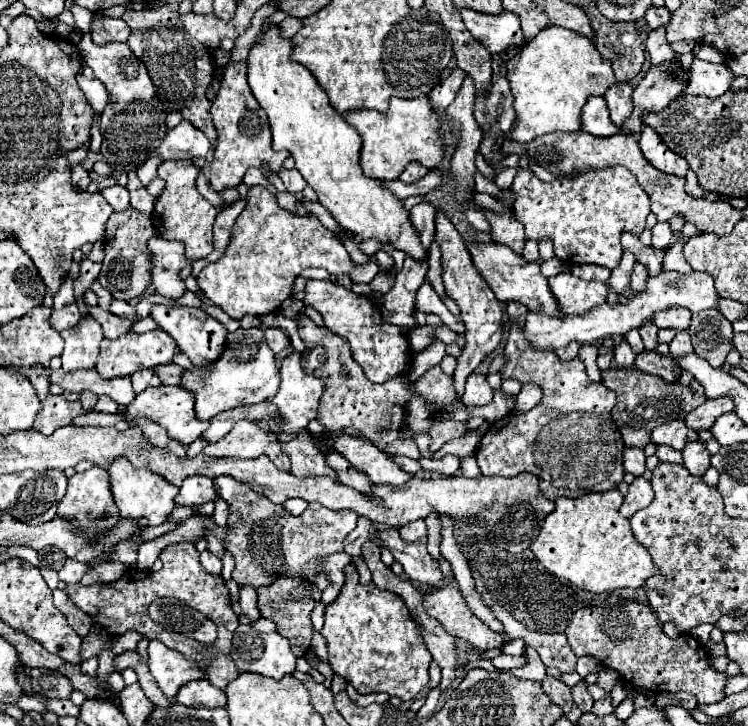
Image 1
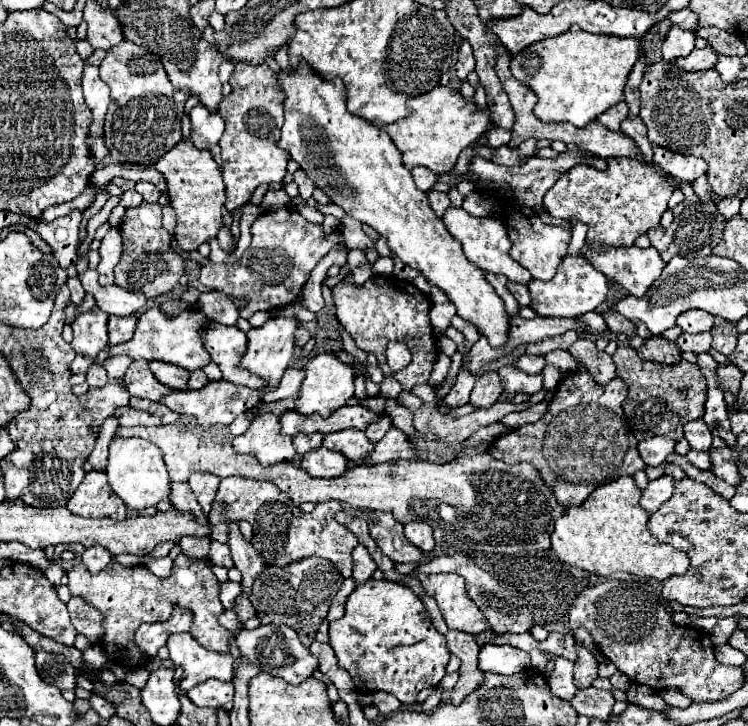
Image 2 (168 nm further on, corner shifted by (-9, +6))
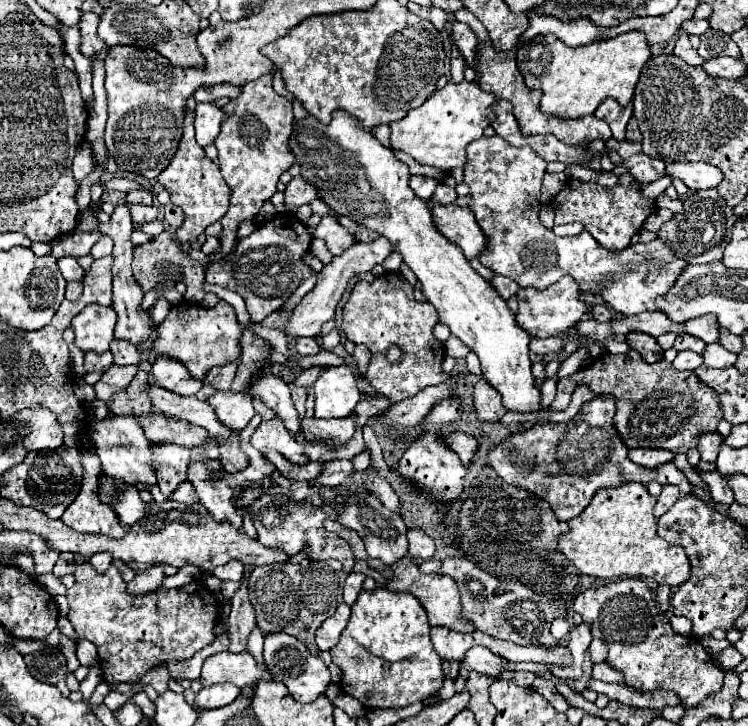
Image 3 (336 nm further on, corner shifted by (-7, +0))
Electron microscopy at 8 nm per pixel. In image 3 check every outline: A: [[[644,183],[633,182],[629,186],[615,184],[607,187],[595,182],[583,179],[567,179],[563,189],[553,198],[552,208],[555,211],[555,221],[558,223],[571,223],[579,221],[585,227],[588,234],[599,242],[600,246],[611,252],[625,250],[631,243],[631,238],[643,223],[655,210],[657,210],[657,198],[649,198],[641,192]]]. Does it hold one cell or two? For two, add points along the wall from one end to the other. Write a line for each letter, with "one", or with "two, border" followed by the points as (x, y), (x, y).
A: one

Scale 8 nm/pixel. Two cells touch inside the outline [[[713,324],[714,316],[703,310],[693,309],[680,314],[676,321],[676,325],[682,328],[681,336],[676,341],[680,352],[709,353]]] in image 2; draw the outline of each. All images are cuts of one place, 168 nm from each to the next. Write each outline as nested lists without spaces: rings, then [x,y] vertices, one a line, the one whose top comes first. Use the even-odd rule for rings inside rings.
[[[698,309],[683,312],[676,321],[676,325],[682,328],[682,332],[689,334],[710,332],[713,324],[714,316]]]
[[[682,332],[681,336],[677,338],[677,348],[680,352],[694,352],[701,354],[702,352],[709,353],[712,347],[712,336],[710,332],[689,334]]]

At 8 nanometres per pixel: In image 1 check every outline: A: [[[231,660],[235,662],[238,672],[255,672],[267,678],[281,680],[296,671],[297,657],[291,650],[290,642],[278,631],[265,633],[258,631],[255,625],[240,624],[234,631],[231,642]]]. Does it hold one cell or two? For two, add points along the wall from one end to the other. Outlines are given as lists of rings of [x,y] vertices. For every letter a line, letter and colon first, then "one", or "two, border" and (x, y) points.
A: one

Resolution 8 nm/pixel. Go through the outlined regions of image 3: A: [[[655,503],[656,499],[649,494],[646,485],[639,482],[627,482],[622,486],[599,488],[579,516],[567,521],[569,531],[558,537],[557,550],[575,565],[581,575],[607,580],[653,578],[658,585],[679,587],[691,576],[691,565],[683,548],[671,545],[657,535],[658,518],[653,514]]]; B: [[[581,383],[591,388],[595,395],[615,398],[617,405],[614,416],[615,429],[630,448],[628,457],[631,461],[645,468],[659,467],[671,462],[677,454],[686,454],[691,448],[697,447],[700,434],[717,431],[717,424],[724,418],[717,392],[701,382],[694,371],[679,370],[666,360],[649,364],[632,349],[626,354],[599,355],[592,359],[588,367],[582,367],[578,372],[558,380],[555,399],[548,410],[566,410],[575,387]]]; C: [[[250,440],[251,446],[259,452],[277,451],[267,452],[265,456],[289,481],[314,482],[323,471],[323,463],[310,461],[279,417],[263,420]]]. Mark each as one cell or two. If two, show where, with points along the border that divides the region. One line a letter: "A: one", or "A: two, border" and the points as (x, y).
A: one
B: two, border (630, 449), (634, 447), (655, 447), (668, 449), (675, 454)
C: two, border (277, 452), (295, 464), (309, 461)

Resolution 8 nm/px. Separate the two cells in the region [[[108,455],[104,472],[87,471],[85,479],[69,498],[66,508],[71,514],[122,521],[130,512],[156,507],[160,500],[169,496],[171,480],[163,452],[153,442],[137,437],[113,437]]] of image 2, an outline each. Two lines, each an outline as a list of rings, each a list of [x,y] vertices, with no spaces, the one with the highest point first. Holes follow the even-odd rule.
[[[113,437],[108,455],[104,471],[109,488],[125,503],[129,512],[135,513],[148,506],[156,507],[160,500],[169,496],[171,480],[163,452],[153,442],[137,437]]]
[[[87,471],[85,479],[69,498],[66,508],[73,515],[114,519],[115,522],[130,516],[125,503],[109,488],[105,471]]]

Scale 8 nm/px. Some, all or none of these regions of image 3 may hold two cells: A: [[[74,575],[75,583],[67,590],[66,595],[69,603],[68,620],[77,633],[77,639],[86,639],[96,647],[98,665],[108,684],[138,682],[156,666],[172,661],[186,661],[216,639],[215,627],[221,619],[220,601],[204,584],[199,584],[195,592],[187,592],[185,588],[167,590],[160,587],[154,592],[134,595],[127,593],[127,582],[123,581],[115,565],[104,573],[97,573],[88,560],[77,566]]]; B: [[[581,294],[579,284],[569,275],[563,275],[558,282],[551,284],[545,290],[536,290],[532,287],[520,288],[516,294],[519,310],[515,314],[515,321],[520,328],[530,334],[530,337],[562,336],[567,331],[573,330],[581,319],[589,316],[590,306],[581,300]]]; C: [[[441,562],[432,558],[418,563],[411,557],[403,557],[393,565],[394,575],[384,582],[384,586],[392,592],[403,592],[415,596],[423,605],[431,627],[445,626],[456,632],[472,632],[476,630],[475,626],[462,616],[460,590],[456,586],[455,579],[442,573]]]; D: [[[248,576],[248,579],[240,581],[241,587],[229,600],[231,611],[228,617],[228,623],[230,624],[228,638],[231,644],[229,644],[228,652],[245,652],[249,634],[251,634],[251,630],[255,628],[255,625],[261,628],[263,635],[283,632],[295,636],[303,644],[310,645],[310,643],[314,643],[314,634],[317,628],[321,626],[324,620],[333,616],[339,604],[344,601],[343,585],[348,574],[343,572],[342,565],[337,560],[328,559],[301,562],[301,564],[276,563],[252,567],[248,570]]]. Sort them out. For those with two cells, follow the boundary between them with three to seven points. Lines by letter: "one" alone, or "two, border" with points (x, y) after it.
A: one
B: one
C: two, border (419, 563), (416, 566), (424, 573), (440, 573), (443, 575)
D: two, border (248, 579), (247, 596), (255, 614), (256, 624)

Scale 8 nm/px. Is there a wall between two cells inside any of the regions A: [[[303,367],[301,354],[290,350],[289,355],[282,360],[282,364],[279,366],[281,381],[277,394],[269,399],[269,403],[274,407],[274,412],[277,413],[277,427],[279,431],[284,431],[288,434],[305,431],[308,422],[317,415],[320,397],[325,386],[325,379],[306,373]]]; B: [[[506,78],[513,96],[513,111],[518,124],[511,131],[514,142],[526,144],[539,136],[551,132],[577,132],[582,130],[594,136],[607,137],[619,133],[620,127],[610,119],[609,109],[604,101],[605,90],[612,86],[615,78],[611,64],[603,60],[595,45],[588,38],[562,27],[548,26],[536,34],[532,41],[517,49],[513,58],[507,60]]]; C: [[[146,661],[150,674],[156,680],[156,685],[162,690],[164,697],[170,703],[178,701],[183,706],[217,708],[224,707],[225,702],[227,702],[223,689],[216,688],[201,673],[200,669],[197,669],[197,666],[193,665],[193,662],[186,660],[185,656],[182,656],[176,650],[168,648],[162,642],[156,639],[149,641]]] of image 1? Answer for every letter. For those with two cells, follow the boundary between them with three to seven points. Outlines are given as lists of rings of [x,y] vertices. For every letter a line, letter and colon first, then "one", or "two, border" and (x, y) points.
A: one
B: two, border (603, 97), (593, 94), (584, 102), (580, 110), (580, 129)
C: two, border (205, 678), (191, 679), (184, 683), (177, 690), (174, 697), (175, 700)

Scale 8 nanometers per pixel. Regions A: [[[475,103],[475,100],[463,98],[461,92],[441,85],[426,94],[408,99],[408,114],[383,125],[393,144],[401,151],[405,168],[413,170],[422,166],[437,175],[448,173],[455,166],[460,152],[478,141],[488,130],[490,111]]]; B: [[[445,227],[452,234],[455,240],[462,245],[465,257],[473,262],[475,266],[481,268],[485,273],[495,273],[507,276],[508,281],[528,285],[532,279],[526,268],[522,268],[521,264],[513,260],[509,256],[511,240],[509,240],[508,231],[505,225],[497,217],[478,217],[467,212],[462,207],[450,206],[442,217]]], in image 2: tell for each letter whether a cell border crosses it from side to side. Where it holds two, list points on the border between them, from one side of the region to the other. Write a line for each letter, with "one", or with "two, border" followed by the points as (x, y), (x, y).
A: one
B: one

